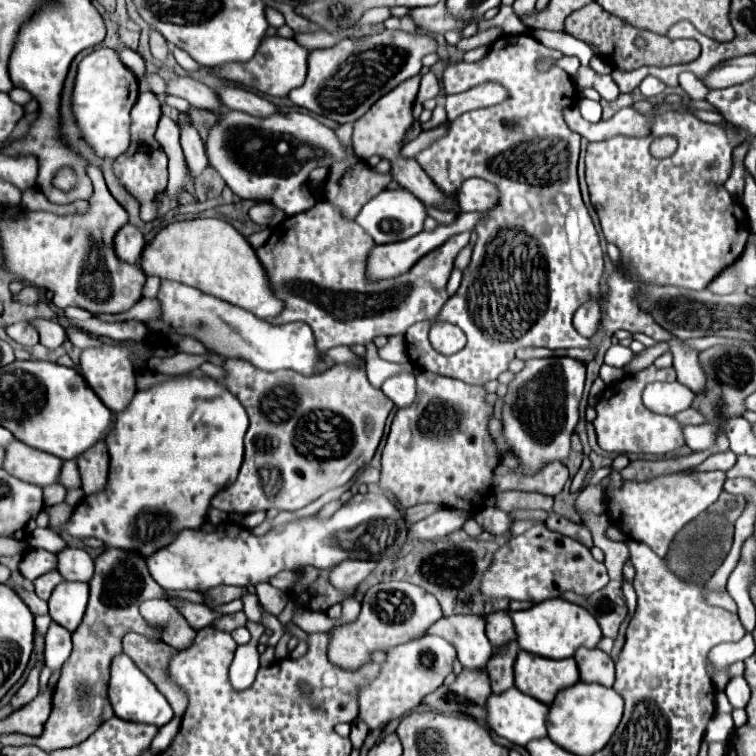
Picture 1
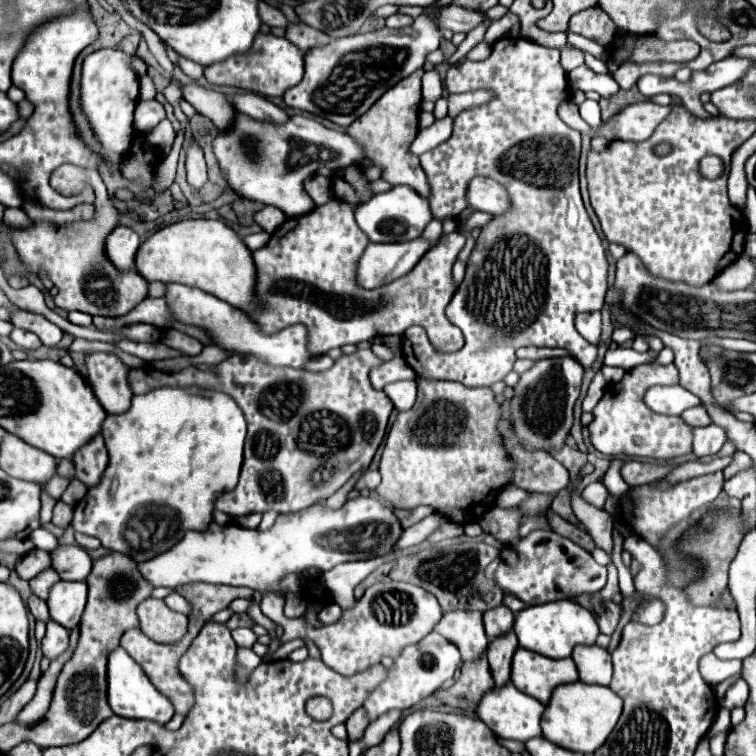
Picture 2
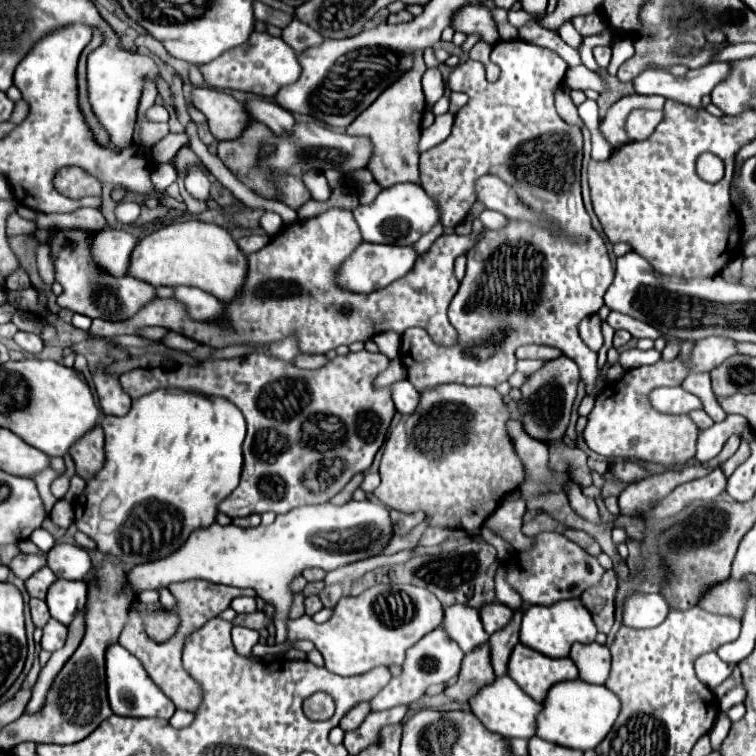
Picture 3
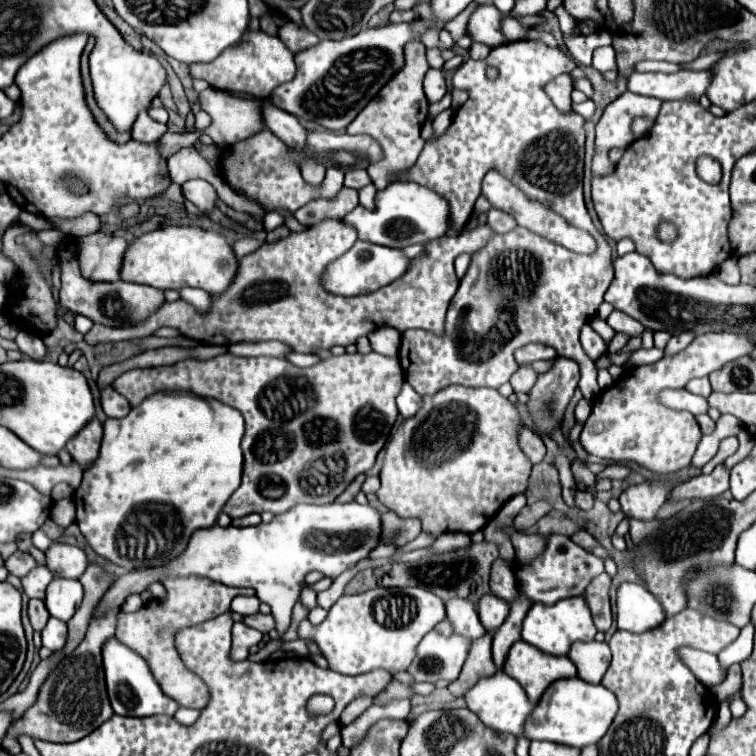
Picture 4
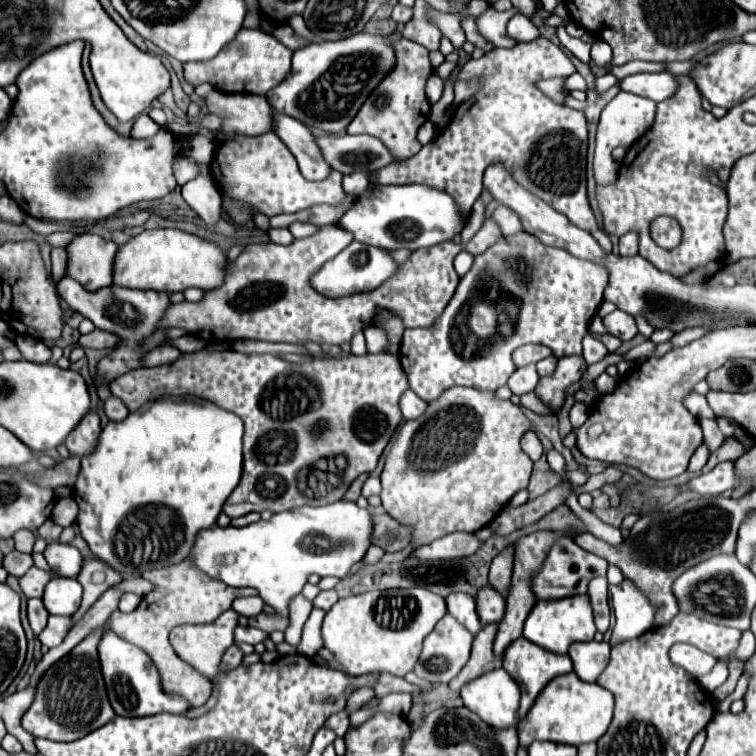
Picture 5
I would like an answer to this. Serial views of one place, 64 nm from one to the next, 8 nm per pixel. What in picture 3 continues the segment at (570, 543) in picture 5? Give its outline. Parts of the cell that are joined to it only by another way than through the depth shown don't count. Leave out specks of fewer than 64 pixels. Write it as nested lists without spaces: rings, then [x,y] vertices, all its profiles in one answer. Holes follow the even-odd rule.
[[[542,532],[536,536],[536,544],[516,554],[512,560],[504,562],[506,580],[522,596],[526,604],[550,606],[566,598],[578,598],[586,588],[596,586],[604,574],[604,568],[594,556],[582,550],[578,544],[570,542],[564,534]]]

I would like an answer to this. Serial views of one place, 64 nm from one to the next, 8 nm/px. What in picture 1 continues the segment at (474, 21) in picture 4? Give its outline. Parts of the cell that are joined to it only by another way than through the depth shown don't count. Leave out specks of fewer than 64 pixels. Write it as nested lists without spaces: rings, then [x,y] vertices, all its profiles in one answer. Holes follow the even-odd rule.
[[[446,4],[426,6],[426,8],[412,8],[410,14],[418,28],[432,32],[432,34],[444,34],[448,30],[464,30],[468,24],[460,24],[456,16],[448,16]]]

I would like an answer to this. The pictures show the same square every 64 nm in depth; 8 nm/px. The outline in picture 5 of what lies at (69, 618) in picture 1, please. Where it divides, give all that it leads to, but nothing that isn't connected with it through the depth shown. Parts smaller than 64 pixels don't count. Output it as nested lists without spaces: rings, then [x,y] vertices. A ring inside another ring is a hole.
[[[52,578],[44,588],[42,602],[50,614],[72,616],[82,600],[82,586],[76,578]]]

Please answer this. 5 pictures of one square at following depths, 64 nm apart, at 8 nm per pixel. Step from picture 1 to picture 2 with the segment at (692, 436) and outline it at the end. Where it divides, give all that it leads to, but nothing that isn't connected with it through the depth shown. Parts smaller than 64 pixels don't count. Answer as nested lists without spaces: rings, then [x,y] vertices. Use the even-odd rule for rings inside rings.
[[[710,424],[704,428],[694,428],[694,454],[698,458],[714,456],[720,452],[720,448],[726,440],[728,440],[728,436],[722,426]]]

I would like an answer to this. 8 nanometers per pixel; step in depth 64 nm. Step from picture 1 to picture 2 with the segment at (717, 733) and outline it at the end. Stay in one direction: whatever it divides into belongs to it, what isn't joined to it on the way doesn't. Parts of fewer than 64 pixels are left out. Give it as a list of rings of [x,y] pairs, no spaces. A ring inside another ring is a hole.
[[[720,710],[714,724],[712,724],[712,728],[710,728],[710,732],[708,732],[708,736],[714,736],[716,732],[722,732],[722,730],[728,730],[728,728],[730,728],[730,712]]]

